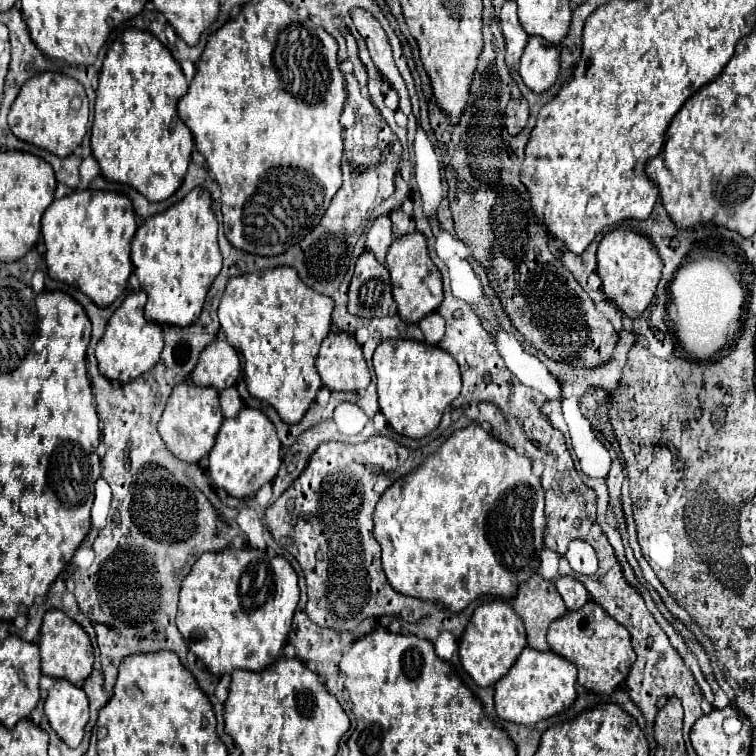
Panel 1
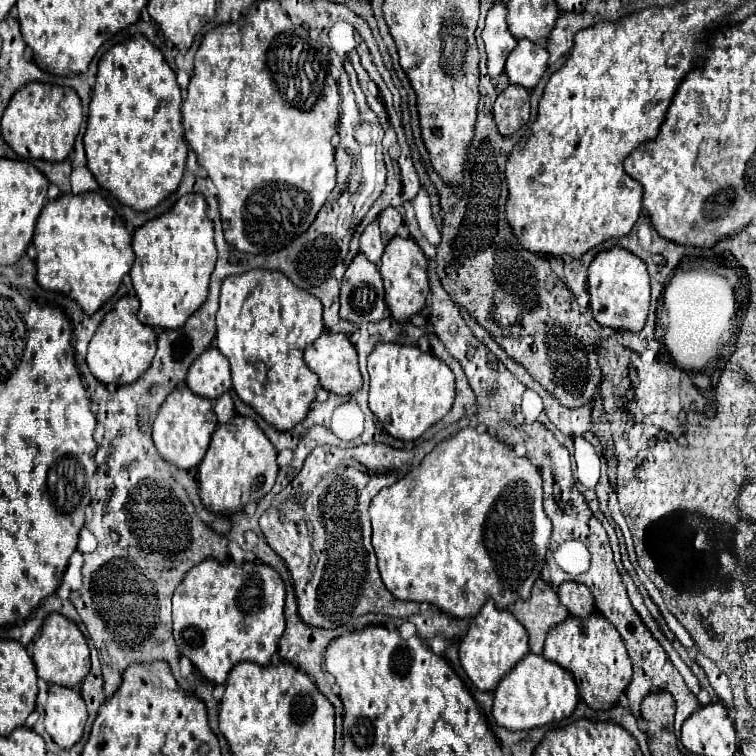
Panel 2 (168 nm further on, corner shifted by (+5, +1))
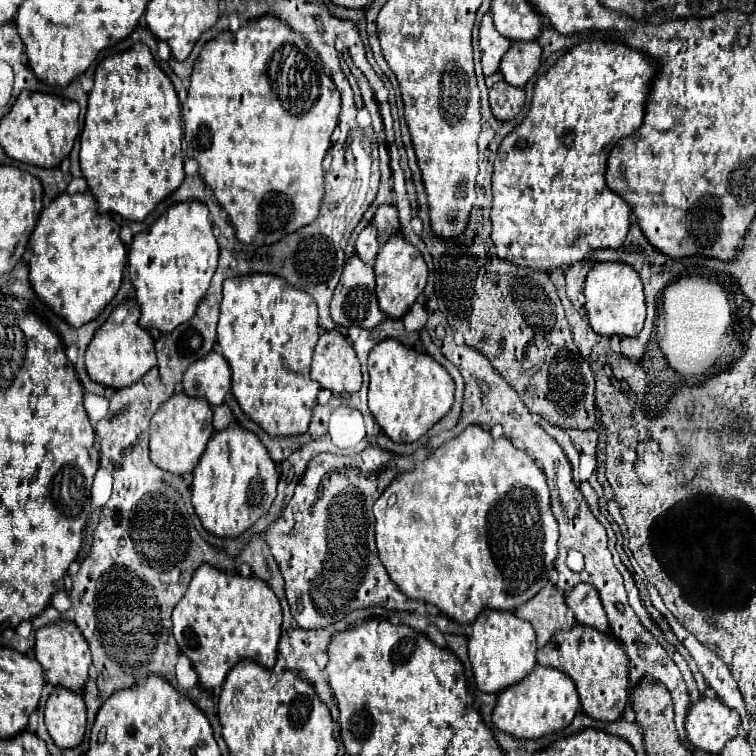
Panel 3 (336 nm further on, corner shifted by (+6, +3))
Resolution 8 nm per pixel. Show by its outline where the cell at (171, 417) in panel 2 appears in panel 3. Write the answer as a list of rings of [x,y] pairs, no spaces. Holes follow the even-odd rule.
[[[184,392],[174,394],[166,404],[158,408],[150,422],[150,458],[156,466],[172,474],[192,472],[212,434],[212,406],[206,400],[192,398]]]

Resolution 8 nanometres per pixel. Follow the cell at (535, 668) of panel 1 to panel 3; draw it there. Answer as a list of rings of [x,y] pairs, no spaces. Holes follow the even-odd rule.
[[[536,664],[524,680],[498,694],[498,702],[492,712],[492,722],[500,730],[516,738],[540,738],[544,734],[552,734],[560,728],[566,728],[572,722],[578,708],[580,698],[570,676],[562,674],[562,670],[558,668]]]

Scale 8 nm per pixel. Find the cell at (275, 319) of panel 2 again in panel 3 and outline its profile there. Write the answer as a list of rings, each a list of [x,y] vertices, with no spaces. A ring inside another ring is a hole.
[[[252,274],[224,282],[218,320],[218,344],[232,368],[232,394],[242,410],[270,436],[304,434],[318,382],[310,378],[310,354],[318,342],[318,306],[314,298],[276,274]]]

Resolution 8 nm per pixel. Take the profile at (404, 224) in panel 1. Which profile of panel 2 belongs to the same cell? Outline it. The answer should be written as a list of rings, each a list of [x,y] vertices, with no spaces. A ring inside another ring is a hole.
[[[387,208],[379,216],[379,224],[383,232],[383,242],[389,242],[397,234],[397,228],[403,224],[403,216],[395,208]]]

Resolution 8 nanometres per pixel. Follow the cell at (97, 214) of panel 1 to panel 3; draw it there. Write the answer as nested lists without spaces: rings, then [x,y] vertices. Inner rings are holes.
[[[90,192],[72,196],[60,194],[58,198],[54,198],[38,218],[38,224],[30,236],[30,248],[34,252],[30,258],[30,284],[34,292],[72,326],[78,328],[94,320],[116,296],[126,268],[126,248],[120,240],[120,226],[110,214],[98,212],[96,198]]]

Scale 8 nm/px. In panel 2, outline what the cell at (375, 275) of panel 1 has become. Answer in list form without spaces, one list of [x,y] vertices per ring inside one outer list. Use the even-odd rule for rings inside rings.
[[[357,254],[341,282],[339,316],[347,322],[379,322],[385,316],[383,280],[375,264]]]

